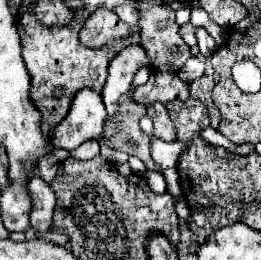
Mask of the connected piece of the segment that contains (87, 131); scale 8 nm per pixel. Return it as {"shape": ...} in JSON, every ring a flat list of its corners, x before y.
{"shape":[[82,89,72,99,72,107,66,119,54,129,54,147,76,149,84,141,98,139,104,119,106,107,102,103,102,93,96,93,94,89]]}

